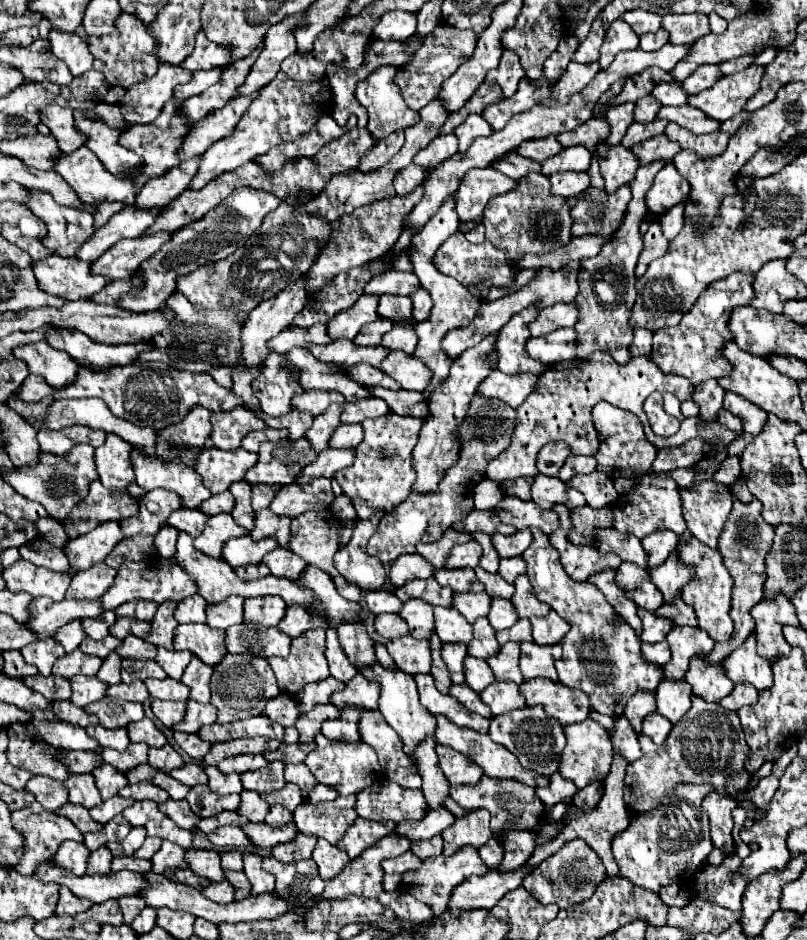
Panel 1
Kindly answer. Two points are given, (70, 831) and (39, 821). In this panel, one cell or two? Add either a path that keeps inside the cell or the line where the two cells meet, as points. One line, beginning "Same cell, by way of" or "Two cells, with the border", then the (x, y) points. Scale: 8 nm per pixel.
Same cell, by way of (56, 832)

